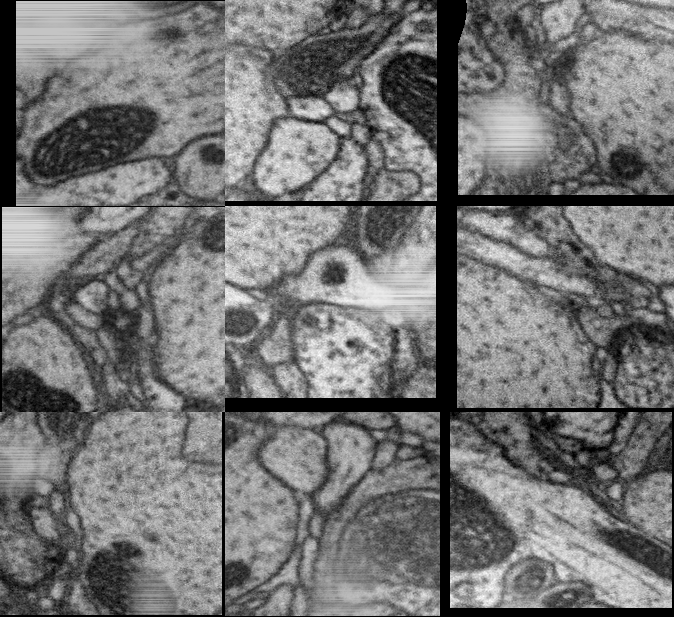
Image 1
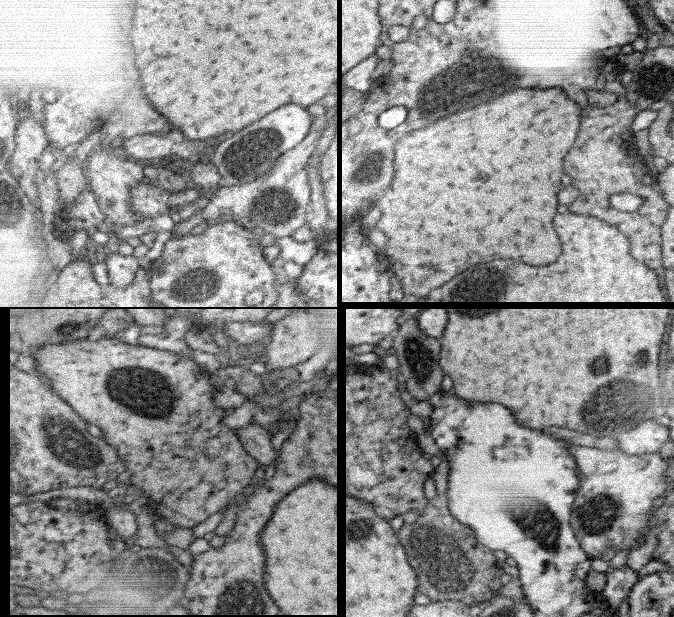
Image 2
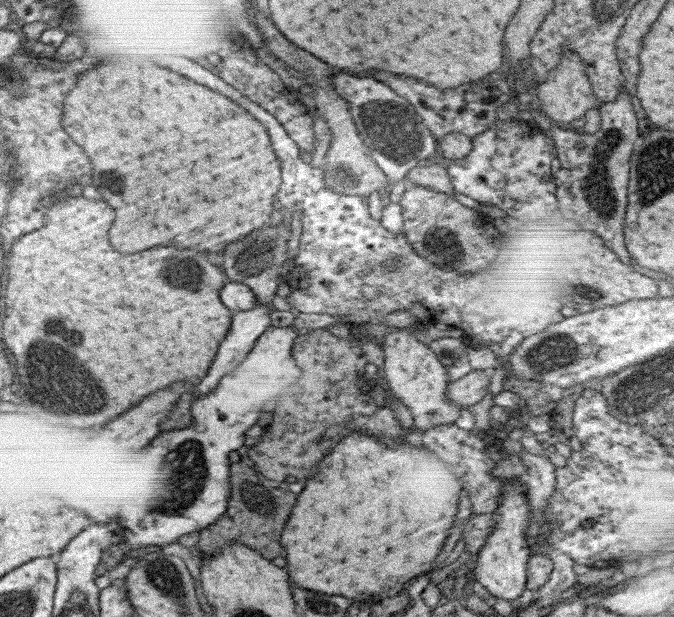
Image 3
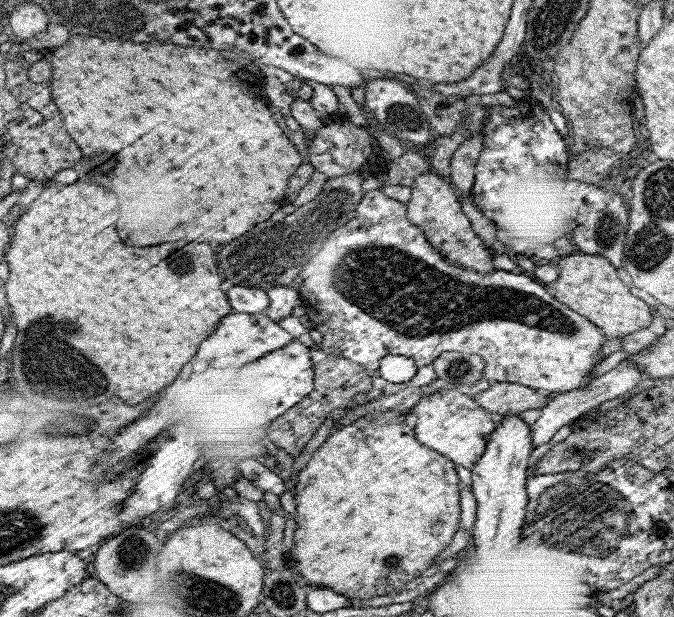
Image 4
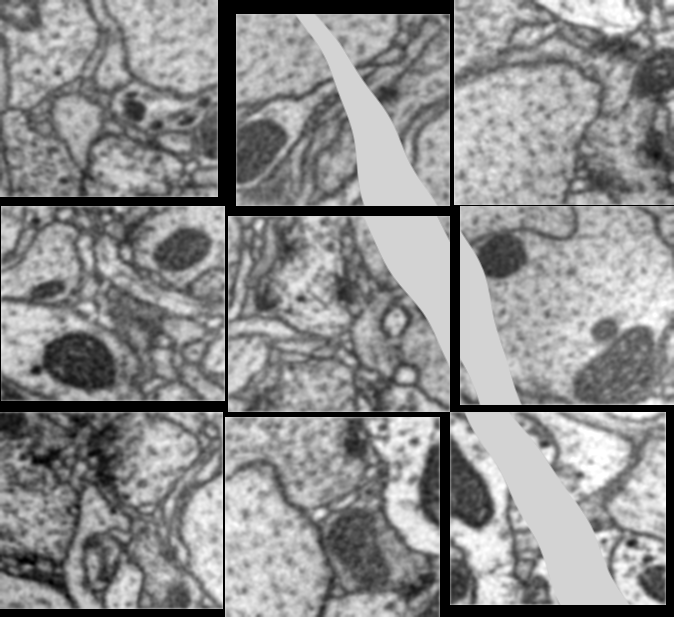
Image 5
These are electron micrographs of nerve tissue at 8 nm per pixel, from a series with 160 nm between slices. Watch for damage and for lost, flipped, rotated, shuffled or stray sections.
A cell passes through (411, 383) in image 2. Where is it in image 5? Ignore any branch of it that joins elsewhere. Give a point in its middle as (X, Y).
(376, 351)

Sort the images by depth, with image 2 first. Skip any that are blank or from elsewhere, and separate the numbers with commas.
2, 5, 3, 4, 1

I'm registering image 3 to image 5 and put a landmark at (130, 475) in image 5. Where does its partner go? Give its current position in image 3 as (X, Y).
(498, 472)

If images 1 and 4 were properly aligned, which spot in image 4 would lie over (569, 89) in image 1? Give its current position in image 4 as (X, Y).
(41, 77)

